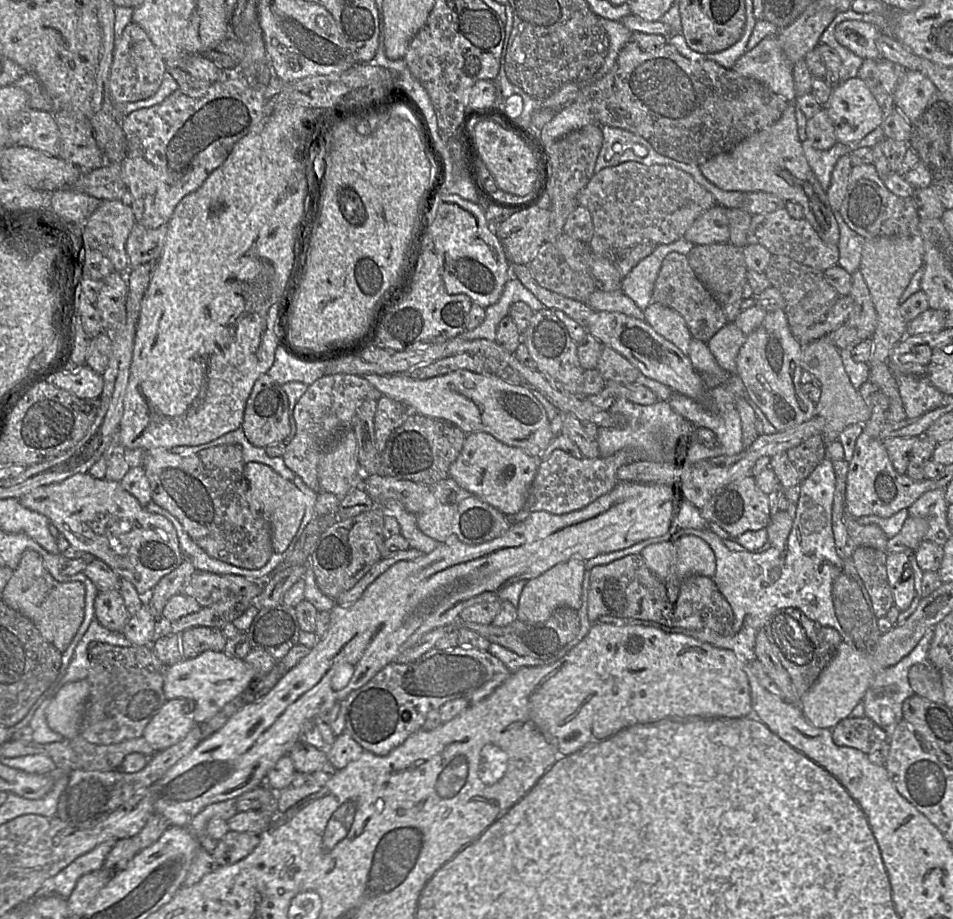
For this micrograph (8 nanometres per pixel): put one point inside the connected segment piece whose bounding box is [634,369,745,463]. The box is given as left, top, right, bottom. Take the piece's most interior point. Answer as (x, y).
(723, 419)

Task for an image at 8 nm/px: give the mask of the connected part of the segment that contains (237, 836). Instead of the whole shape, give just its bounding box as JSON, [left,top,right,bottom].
[212,830,259,866]

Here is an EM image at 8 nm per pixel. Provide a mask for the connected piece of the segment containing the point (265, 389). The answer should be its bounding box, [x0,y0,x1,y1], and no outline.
[243,374,290,448]

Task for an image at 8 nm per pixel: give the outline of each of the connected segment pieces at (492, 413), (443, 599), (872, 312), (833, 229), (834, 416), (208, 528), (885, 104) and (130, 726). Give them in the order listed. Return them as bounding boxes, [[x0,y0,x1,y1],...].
[[362,370,555,459],[154,482,678,827],[845,270,877,340],[699,101,838,246],[801,336,871,444],[143,445,273,570],[858,57,905,119],[80,642,167,745]]

